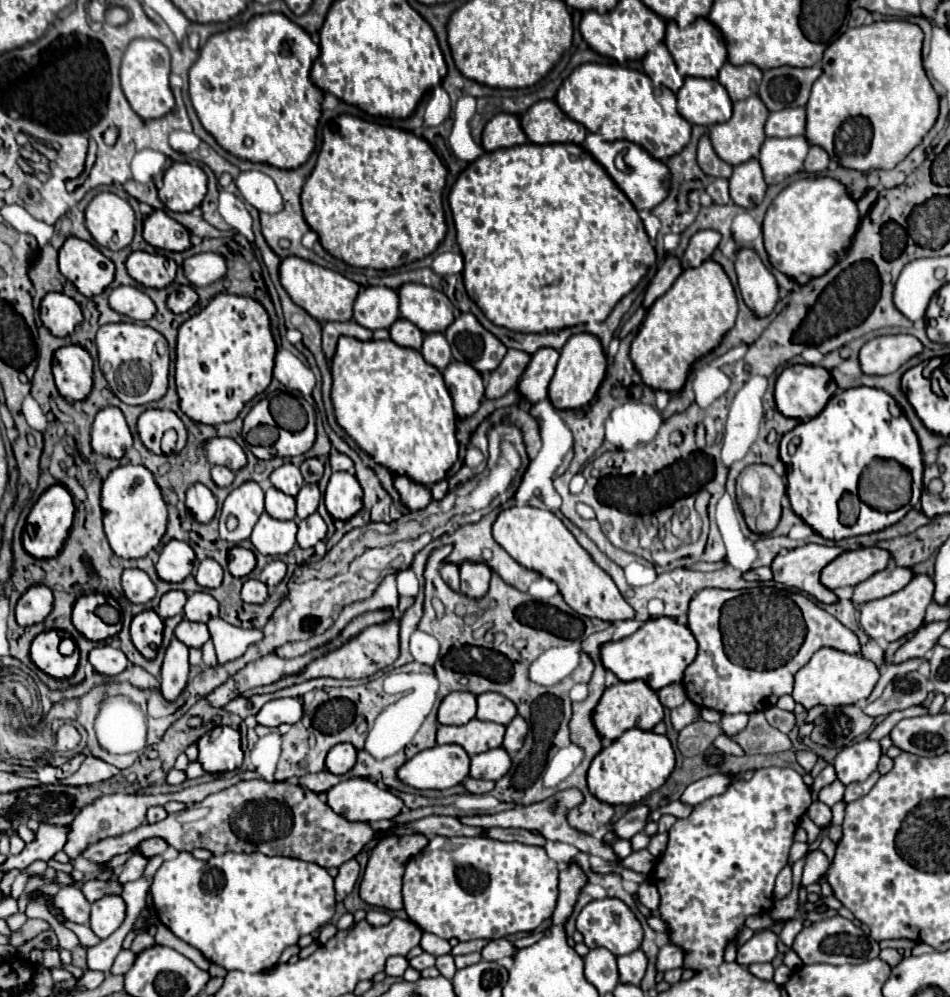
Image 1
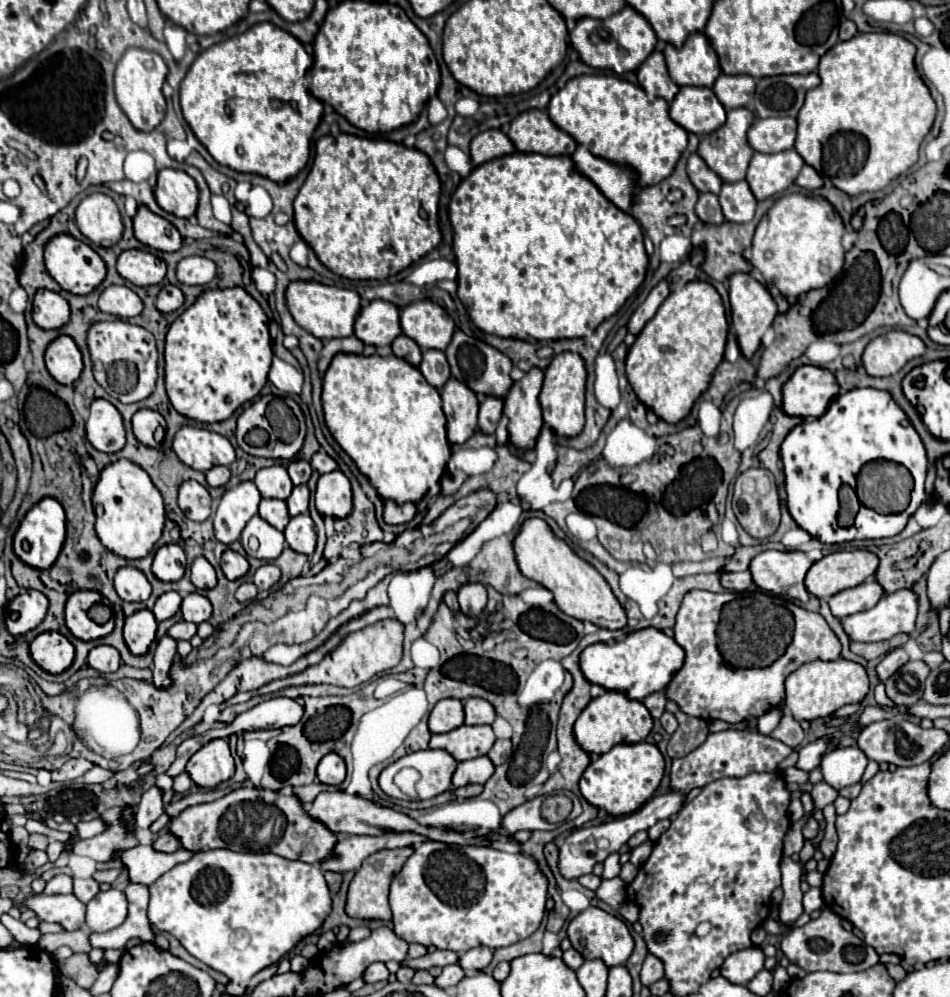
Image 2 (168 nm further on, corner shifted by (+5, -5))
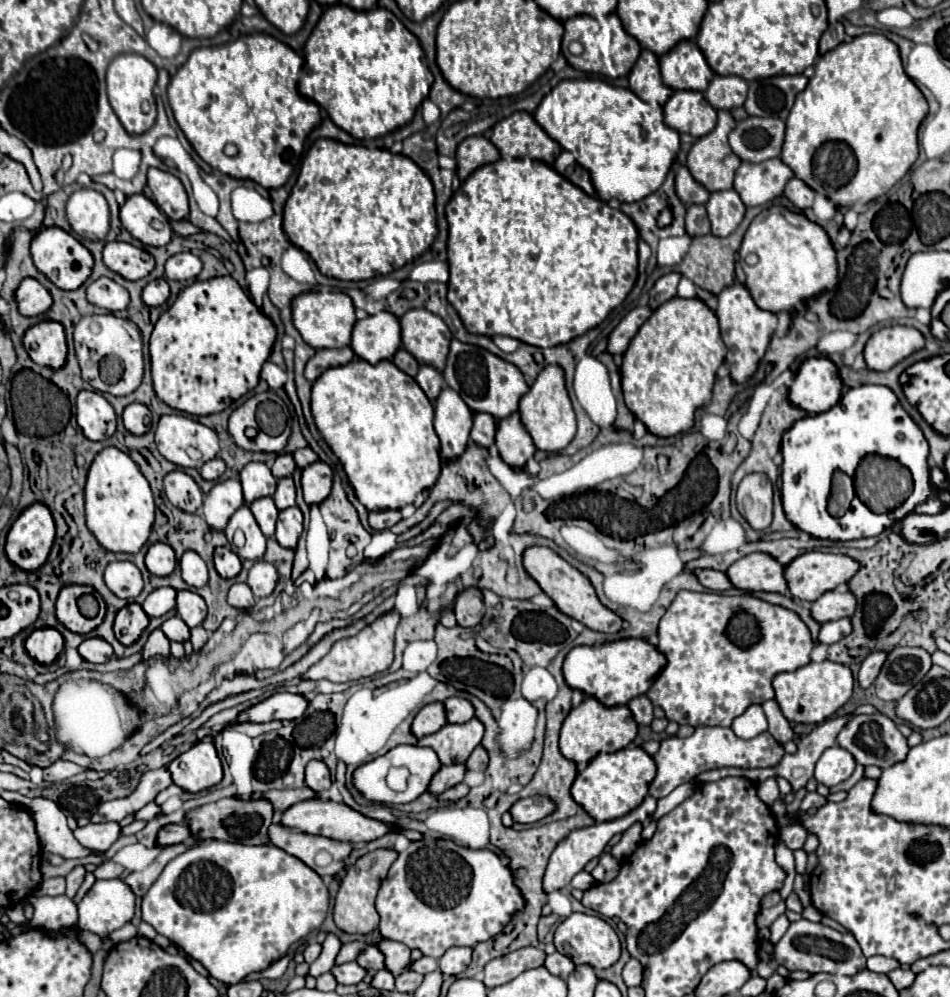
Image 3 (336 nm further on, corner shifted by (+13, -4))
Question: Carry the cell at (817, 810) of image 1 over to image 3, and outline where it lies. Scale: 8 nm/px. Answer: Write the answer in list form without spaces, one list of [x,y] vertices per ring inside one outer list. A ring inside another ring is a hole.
[[[799,824],[781,828],[781,840],[785,842],[785,846],[787,846],[789,850],[799,850],[799,848],[803,848],[805,838],[807,838],[807,832],[805,832],[805,828],[801,828]]]

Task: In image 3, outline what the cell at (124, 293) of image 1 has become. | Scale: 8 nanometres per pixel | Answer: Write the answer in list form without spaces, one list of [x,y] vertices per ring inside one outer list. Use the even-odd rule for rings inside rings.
[[[97,278],[87,286],[87,300],[99,308],[105,308],[109,312],[125,310],[129,304],[129,294],[123,286],[119,286],[111,278]]]

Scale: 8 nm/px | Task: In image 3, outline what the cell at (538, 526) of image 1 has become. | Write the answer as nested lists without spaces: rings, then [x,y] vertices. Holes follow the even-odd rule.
[[[543,546],[527,548],[525,554],[523,554],[523,564],[525,564],[525,570],[531,574],[531,578],[557,604],[557,608],[561,612],[565,612],[567,616],[579,620],[581,624],[585,624],[587,628],[591,628],[595,632],[615,634],[615,632],[621,630],[621,622],[623,620],[615,612],[611,612],[609,608],[605,608],[599,602],[599,598],[595,596],[595,590],[589,584],[589,580],[577,568],[573,568],[569,562],[565,562],[561,556],[557,556],[553,550],[543,548]]]

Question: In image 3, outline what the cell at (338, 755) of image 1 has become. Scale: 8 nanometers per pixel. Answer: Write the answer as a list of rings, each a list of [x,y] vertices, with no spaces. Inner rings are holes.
[[[311,760],[305,768],[305,784],[315,792],[321,794],[325,790],[329,790],[331,786],[331,776],[329,770],[325,768],[325,764],[321,764],[319,760]]]

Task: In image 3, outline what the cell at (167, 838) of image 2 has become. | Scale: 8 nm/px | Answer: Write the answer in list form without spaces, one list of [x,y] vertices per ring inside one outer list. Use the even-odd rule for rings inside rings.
[[[169,824],[169,826],[159,830],[157,844],[159,846],[171,846],[171,844],[185,842],[187,838],[191,838],[191,830],[187,824]]]

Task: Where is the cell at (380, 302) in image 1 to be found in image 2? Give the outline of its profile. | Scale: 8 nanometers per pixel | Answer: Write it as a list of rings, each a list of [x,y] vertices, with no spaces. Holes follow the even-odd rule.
[[[381,299],[361,307],[355,319],[355,335],[367,345],[391,345],[391,341],[401,335],[399,307]]]

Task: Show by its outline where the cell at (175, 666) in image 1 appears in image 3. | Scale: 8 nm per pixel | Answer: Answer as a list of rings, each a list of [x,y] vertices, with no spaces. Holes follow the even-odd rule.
[[[159,628],[149,634],[149,640],[143,646],[143,660],[149,660],[157,654],[159,656],[169,656],[169,638]]]

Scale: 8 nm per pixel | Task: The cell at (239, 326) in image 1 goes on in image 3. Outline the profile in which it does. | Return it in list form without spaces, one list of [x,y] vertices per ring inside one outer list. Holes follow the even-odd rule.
[[[231,276],[197,280],[179,292],[177,300],[171,304],[167,312],[159,316],[151,332],[149,356],[153,388],[157,396],[175,410],[193,416],[223,412],[257,386],[261,366],[269,358],[275,338],[277,328],[273,320],[251,302],[251,298],[241,290],[241,286]]]

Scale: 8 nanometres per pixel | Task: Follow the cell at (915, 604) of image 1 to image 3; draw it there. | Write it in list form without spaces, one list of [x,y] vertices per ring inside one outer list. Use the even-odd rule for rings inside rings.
[[[849,618],[845,620],[835,620],[835,622],[829,622],[829,624],[823,624],[821,630],[819,630],[819,636],[817,636],[817,642],[819,644],[835,644],[839,642],[843,636],[849,634]]]

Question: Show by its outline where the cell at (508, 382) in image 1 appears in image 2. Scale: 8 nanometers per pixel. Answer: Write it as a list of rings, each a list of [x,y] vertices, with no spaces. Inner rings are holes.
[[[487,395],[479,405],[479,429],[483,433],[495,433],[501,415],[503,415],[503,399]]]

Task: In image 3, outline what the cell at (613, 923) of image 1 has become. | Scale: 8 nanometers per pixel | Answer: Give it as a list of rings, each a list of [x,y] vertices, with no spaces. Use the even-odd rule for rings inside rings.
[[[571,914],[567,920],[563,920],[555,930],[553,944],[555,944],[557,952],[571,958],[573,964],[577,964],[577,966],[589,964],[595,970],[613,966],[619,960],[619,952],[621,952],[621,942],[619,942],[615,930],[603,918],[587,916],[587,914]]]

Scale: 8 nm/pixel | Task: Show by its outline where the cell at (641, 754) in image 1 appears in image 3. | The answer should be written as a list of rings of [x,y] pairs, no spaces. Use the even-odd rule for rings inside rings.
[[[627,746],[619,752],[595,756],[587,764],[587,768],[577,774],[571,786],[571,796],[595,822],[607,822],[621,818],[629,814],[633,808],[637,808],[647,796],[653,778],[655,778],[653,758],[639,746]]]

